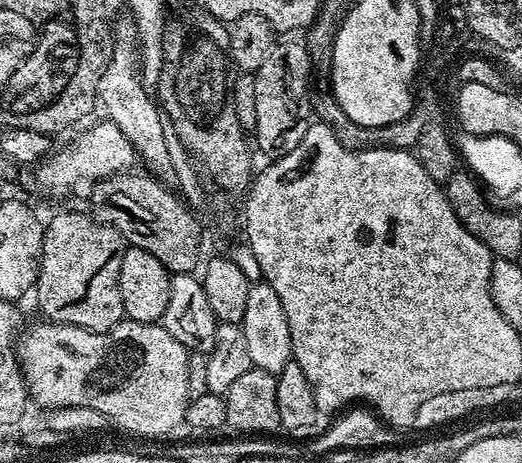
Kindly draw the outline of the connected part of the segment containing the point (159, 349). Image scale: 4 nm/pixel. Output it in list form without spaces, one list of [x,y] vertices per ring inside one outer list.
[[[39,321],[33,327],[25,326],[16,344],[16,355],[20,359],[20,368],[24,371],[24,380],[28,386],[28,393],[33,404],[36,403],[43,409],[55,409],[58,407],[89,407],[98,413],[102,413],[113,424],[116,423],[124,431],[132,435],[172,435],[176,427],[183,419],[190,402],[188,395],[188,359],[190,352],[175,339],[171,333],[160,323],[133,323],[121,321],[108,331],[87,331],[81,327],[67,327],[64,323],[51,321]]]

